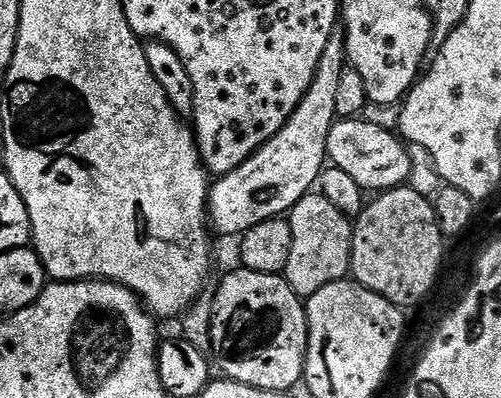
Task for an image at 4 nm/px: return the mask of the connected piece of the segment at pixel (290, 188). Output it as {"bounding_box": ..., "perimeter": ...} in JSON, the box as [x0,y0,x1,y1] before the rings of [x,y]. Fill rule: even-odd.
{"bounding_box":[207,30,345,238],"perimeter":[[[335,30],[327,42],[327,50],[323,50],[323,58],[319,58],[319,66],[315,70],[315,78],[303,94],[299,106],[291,114],[291,118],[281,127],[258,152],[253,152],[238,168],[231,170],[225,176],[216,177],[209,186],[209,207],[207,223],[214,233],[221,236],[240,238],[251,226],[259,226],[259,222],[267,222],[284,217],[293,211],[293,207],[304,196],[314,191],[313,183],[321,176],[321,171],[327,168],[327,138],[331,134],[335,121],[338,119],[335,110],[335,98],[339,94],[339,78],[345,73],[345,33]]]}

